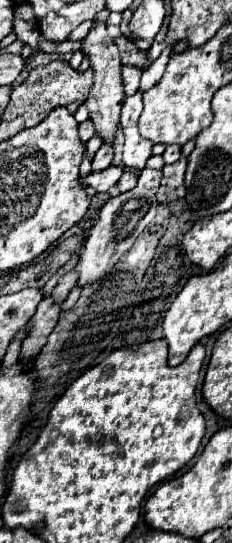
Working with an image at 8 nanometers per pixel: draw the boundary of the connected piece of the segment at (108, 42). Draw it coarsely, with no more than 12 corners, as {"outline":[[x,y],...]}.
{"outline":[[106,24],[82,40],[94,84],[86,100],[96,134],[114,140],[124,104],[122,62]]}

